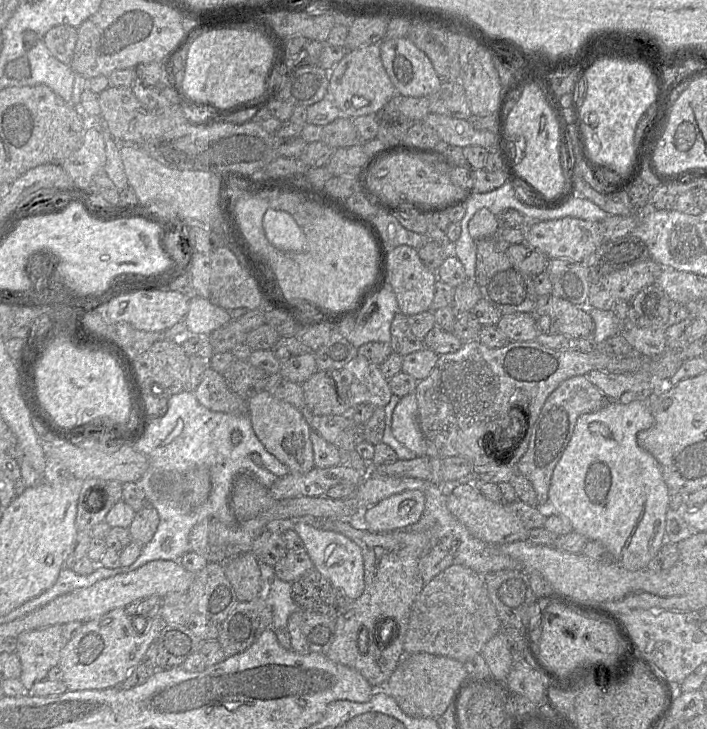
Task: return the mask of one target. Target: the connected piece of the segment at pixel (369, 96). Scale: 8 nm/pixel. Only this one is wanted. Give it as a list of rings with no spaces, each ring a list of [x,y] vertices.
[[[379,44],[349,51],[329,72],[328,97],[341,115],[349,119],[378,114],[395,94],[382,64]]]

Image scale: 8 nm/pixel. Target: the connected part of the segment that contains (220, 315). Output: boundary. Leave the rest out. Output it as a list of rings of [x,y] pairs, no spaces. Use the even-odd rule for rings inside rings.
[[[192,295],[189,297],[189,310],[184,320],[188,334],[206,337],[232,319],[226,309],[203,297]]]

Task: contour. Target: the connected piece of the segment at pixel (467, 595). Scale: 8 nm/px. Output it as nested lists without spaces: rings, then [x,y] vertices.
[[[452,564],[424,585],[410,611],[404,656],[425,652],[465,663],[481,651],[502,627],[481,575]]]

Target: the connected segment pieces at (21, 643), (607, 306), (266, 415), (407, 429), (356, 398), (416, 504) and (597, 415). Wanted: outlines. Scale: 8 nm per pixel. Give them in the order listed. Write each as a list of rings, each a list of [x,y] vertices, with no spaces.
[[[60,624],[22,632],[16,639],[16,654],[22,665],[19,680],[30,691],[35,682],[46,679],[49,670],[58,665],[61,650],[68,641],[62,634],[62,625]]]
[[[650,259],[606,274],[590,284],[587,305],[610,311],[616,301],[629,301],[643,288],[655,284],[662,268]]]
[[[262,390],[248,399],[248,415],[257,438],[270,454],[288,467],[290,473],[305,474],[315,467],[310,439],[310,416],[313,414],[306,405],[298,409]]]
[[[415,392],[400,398],[392,413],[391,429],[401,444],[417,456],[425,456],[426,442],[418,423]]]
[[[358,355],[348,362],[341,372],[347,384],[351,409],[359,404],[385,407],[389,402],[392,391],[379,365]]]
[[[406,490],[363,510],[360,524],[374,533],[399,531],[417,523],[424,509],[424,492]]]
[[[634,400],[628,404],[608,403],[596,412],[578,417],[573,434],[556,464],[548,490],[548,509],[566,517],[573,531],[588,541],[600,541],[608,549],[613,561],[629,571],[647,568],[665,539],[666,513],[671,500],[657,460],[637,443],[637,434],[652,427],[654,417],[648,400]]]

